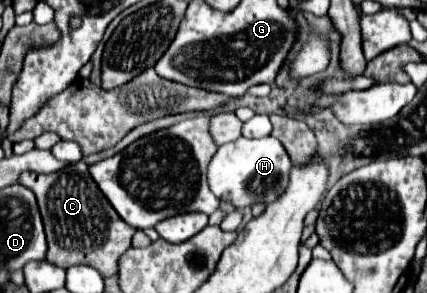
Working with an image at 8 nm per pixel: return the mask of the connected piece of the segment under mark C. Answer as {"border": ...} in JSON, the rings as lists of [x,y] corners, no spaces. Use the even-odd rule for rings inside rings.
{"border":[[[83,161],[67,165],[67,169],[51,175],[23,173],[23,177],[19,177],[19,183],[29,187],[39,201],[49,247],[45,261],[63,269],[73,265],[91,265],[103,277],[117,273],[119,257],[131,247],[135,229],[117,215],[117,211],[91,179]]]}

